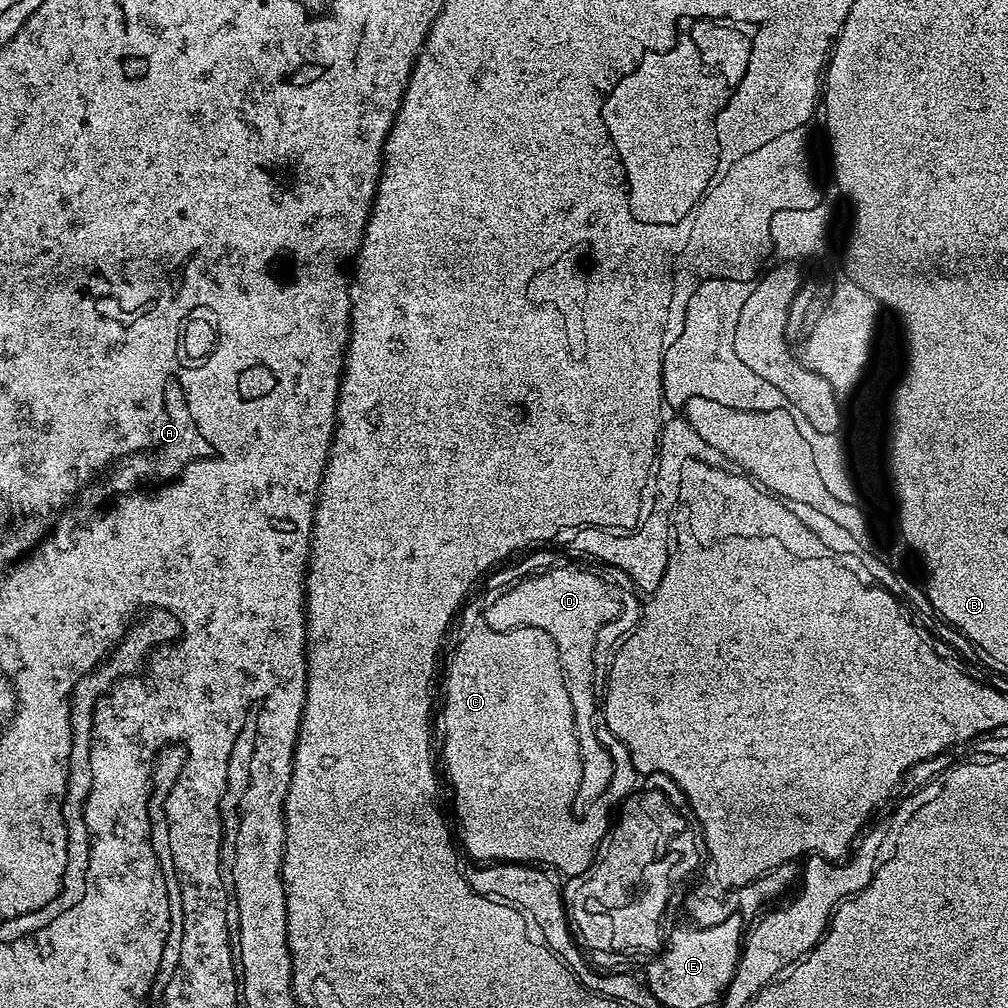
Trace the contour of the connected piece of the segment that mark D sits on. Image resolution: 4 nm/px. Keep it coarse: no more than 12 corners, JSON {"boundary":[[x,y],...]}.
{"boundary":[[584,568],[513,583],[478,619],[536,624],[556,640],[582,738],[582,810],[610,777],[592,737],[594,642],[620,612]]}

